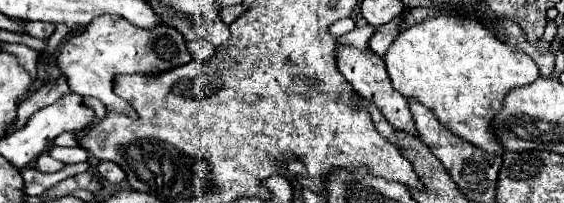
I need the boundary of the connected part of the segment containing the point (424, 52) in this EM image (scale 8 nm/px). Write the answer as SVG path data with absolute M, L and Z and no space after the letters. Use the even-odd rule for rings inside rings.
M431 16L403 30L383 60L393 86L403 96L417 98L445 128L491 154L503 154L491 134L491 118L507 90L531 84L539 76L537 64L525 52L501 44L481 22L455 16Z

